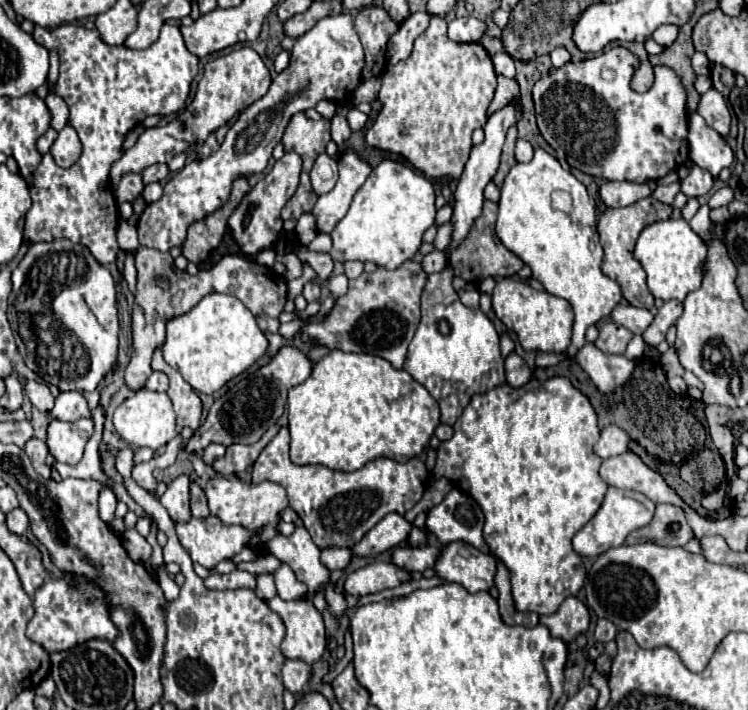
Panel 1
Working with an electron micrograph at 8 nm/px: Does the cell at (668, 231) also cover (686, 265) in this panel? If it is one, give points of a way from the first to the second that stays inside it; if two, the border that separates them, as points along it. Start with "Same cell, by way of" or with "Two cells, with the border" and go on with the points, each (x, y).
Same cell, by way of (680, 248)

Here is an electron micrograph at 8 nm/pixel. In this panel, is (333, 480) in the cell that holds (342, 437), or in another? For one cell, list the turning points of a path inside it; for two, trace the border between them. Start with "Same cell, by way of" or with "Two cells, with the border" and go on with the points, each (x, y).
Two cells, with the border (297, 464), (324, 465), (335, 471), (350, 473), (361, 469), (369, 461), (378, 459)

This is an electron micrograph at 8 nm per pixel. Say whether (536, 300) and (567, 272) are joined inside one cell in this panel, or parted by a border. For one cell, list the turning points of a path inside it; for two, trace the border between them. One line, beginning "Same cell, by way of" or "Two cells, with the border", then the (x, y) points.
Two cells, with the border (545, 290), (547, 293), (555, 295), (555, 297), (566, 299), (573, 306), (574, 325), (572, 339), (566, 352)

